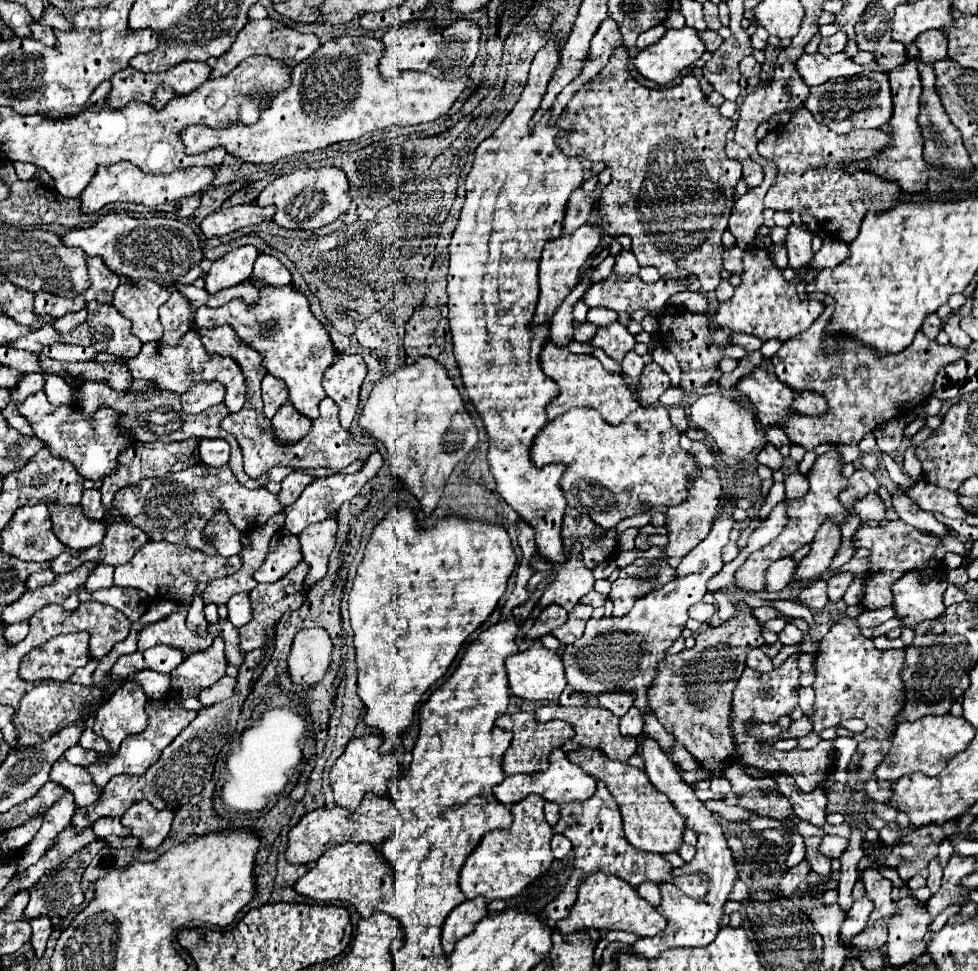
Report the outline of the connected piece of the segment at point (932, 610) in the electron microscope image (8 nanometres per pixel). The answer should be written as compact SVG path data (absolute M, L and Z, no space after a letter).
M941 567L931 569L931 575L929 575L929 571L919 571L919 569L903 573L903 577L893 583L893 599L895 599L893 607L895 607L897 617L903 619L903 625L915 629L915 625L925 619L937 619L945 611L943 593L945 593L947 585L949 585L947 573Z

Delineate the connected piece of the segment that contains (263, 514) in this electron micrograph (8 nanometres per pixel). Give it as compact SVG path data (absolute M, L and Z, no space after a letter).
M197 463L185 471L169 473L165 477L153 477L139 481L115 495L113 509L109 515L119 515L133 525L141 527L149 539L153 541L169 541L169 543L183 543L187 547L197 547L207 555L217 556L214 547L205 545L201 539L201 529L213 517L215 509L223 509L229 513L229 519L241 531L253 531L261 527L273 515L285 511L285 505L277 499L277 495L269 493L265 487L259 489L245 489L239 485L235 475L231 473L229 465L219 469L207 467L205 463Z

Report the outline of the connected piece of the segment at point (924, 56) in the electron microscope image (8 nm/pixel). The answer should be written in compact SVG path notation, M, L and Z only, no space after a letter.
M943 31L921 33L921 37L917 37L915 45L917 45L919 57L925 65L933 65L941 59L947 59L947 45L945 45Z

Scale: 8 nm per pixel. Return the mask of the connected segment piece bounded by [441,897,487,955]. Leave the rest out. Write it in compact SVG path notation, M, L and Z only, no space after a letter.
M483 897L471 899L461 903L449 917L445 919L443 933L441 933L441 945L445 955L451 955L455 949L455 943L467 935L471 935L477 927L477 923L487 915L487 901Z

